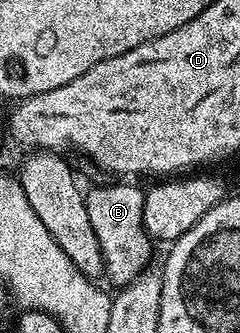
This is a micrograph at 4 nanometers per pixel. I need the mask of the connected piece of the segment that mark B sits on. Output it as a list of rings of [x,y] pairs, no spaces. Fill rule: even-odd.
[[[131,181],[111,182],[115,183],[88,190],[85,198],[89,209],[89,225],[93,225],[93,233],[97,233],[97,245],[101,245],[103,275],[109,282],[116,283],[116,288],[122,289],[152,266],[153,240],[143,227],[144,188],[134,187]]]

